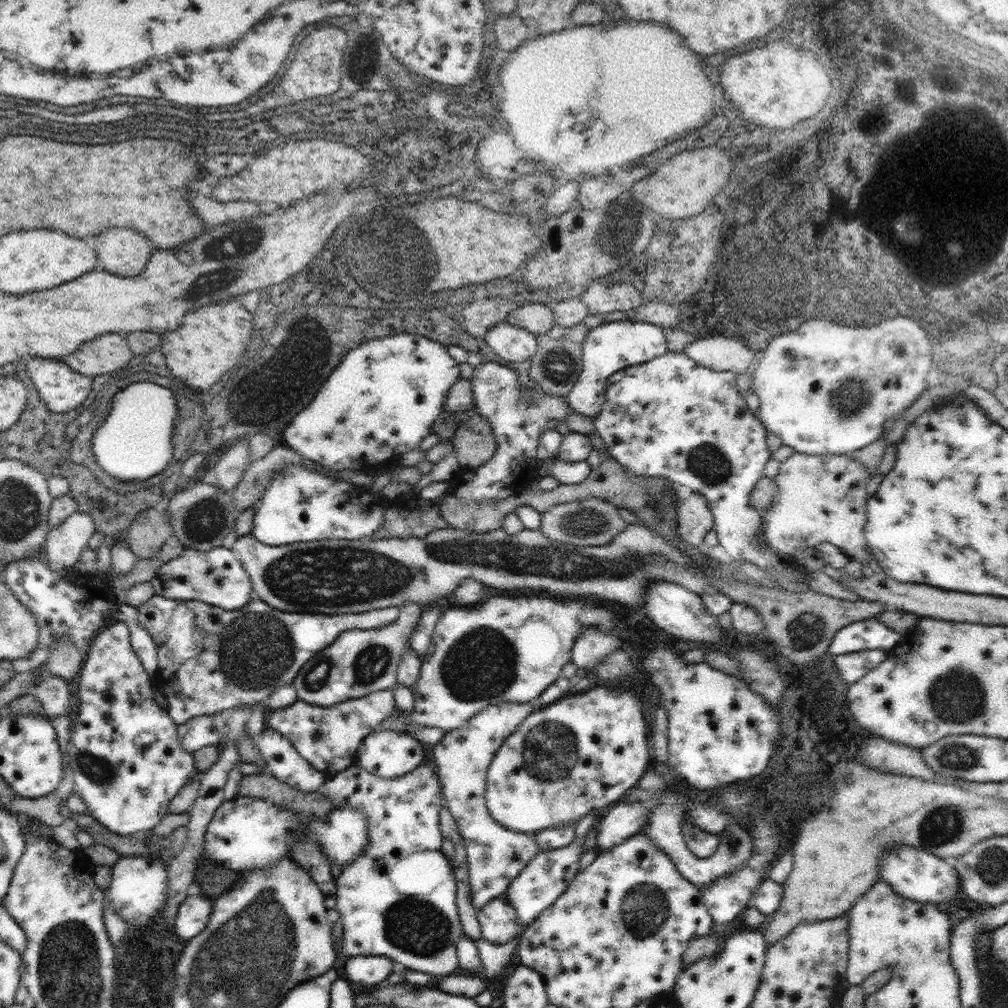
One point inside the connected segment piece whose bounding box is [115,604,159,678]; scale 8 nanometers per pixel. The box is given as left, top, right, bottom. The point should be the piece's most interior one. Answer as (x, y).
(141, 641)

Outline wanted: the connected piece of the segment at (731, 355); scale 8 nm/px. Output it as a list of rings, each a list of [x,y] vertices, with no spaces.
[[[713,336],[711,340],[699,340],[685,348],[685,354],[695,360],[699,366],[711,370],[731,370],[735,374],[743,374],[743,370],[751,362],[751,352],[739,344],[737,340],[725,336]]]

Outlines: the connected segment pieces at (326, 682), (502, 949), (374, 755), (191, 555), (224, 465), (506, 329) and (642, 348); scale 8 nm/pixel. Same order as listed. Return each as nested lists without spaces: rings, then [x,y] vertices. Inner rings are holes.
[[[403,604],[399,618],[381,628],[349,628],[341,632],[333,644],[319,650],[293,678],[293,690],[299,702],[329,708],[345,700],[357,700],[371,692],[395,690],[397,666],[411,648],[411,634],[425,606]]]
[[[519,930],[517,936],[513,936],[513,938],[507,940],[505,944],[495,944],[495,942],[485,940],[485,938],[479,938],[479,940],[475,942],[475,946],[477,946],[477,950],[479,950],[483,974],[485,974],[487,978],[493,978],[493,980],[499,978],[501,968],[515,956],[519,940],[521,940],[521,930]]]
[[[373,730],[361,740],[355,764],[377,776],[395,778],[419,768],[423,754],[419,740],[411,734]]]
[[[229,544],[213,548],[209,552],[185,548],[181,556],[165,562],[157,572],[153,572],[153,578],[149,580],[149,584],[155,590],[155,596],[163,596],[163,598],[177,600],[177,602],[201,600],[205,604],[219,606],[229,612],[243,608],[255,598],[249,574],[245,572],[235,552],[231,552]]]
[[[237,442],[235,446],[231,446],[213,466],[213,474],[215,474],[215,486],[223,492],[231,492],[237,482],[243,478],[243,472],[249,466],[249,446],[247,442]]]
[[[499,324],[493,326],[487,336],[485,336],[487,346],[501,356],[505,362],[523,362],[523,360],[531,360],[537,352],[537,336],[509,326],[509,324]]]
[[[627,320],[627,322],[609,322],[591,328],[583,340],[579,378],[567,394],[569,408],[581,416],[597,418],[605,406],[605,382],[609,380],[611,374],[623,368],[645,364],[649,360],[655,360],[655,356],[663,354],[667,354],[667,344],[663,338],[663,330],[659,326]]]

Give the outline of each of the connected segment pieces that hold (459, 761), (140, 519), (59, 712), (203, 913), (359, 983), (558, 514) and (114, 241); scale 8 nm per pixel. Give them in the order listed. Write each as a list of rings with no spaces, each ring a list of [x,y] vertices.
[[[501,702],[491,704],[471,716],[467,724],[461,724],[455,730],[443,734],[443,738],[433,746],[433,760],[439,768],[439,782],[443,800],[451,812],[451,818],[463,836],[465,852],[467,852],[467,866],[469,866],[469,886],[471,886],[471,902],[479,912],[487,902],[505,896],[509,882],[519,876],[519,872],[541,852],[533,834],[513,832],[503,828],[499,822],[491,818],[485,802],[485,784],[487,784],[487,770],[489,764],[503,744],[507,736],[511,736],[525,718],[533,712],[531,704],[523,702]]]
[[[149,508],[131,522],[125,544],[137,560],[151,560],[157,556],[165,540],[171,540],[167,514]]]
[[[47,676],[45,680],[37,682],[35,688],[35,700],[41,704],[45,718],[63,716],[69,710],[69,688],[67,682],[61,680],[61,676]]]
[[[189,894],[181,906],[175,912],[175,934],[183,940],[191,940],[203,932],[203,928],[209,924],[209,916],[213,912],[215,900],[203,896],[203,894]]]
[[[355,956],[345,962],[345,976],[355,994],[375,988],[379,982],[387,980],[395,964],[385,956]]]
[[[589,496],[577,502],[553,506],[541,514],[541,532],[551,540],[569,542],[573,546],[607,546],[629,524],[619,516],[619,508],[603,496]]]
[[[111,228],[107,238],[97,242],[97,262],[107,274],[123,280],[139,276],[145,270],[153,246],[135,230]]]

